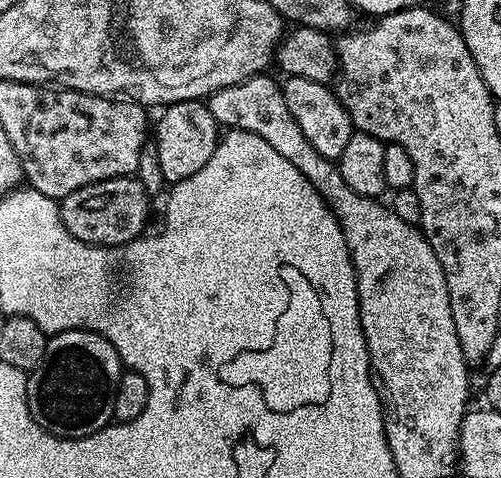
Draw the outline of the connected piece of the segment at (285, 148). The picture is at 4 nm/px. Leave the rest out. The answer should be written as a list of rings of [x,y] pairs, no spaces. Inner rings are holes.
[[[270,74],[250,76],[243,84],[233,84],[227,88],[222,88],[210,95],[208,103],[212,118],[217,120],[219,125],[225,126],[227,129],[243,128],[254,134],[260,134],[260,138],[264,138],[264,142],[268,142],[268,146],[272,146],[272,150],[276,150],[283,158],[288,158],[292,162],[292,166],[296,166],[296,170],[300,170],[300,174],[304,174],[304,178],[308,178],[308,182],[312,182],[314,189],[322,196],[322,201],[332,209],[334,216],[338,219],[338,223],[342,225],[342,233],[350,251],[350,261],[354,263],[354,275],[358,278],[358,317],[360,318],[362,333],[366,339],[366,349],[370,355],[370,371],[380,385],[380,399],[384,405],[384,419],[386,422],[386,437],[388,438],[388,446],[392,450],[392,458],[394,460],[414,460],[414,456],[420,454],[418,452],[418,436],[414,438],[414,432],[416,432],[414,430],[414,424],[418,424],[414,420],[414,418],[418,418],[418,412],[414,412],[414,408],[420,408],[420,410],[422,408],[428,408],[426,414],[424,412],[420,414],[422,418],[426,416],[426,432],[428,432],[426,434],[428,436],[428,444],[426,446],[430,446],[430,428],[440,428],[440,430],[444,428],[448,432],[448,434],[444,434],[446,440],[440,440],[440,442],[444,442],[446,448],[452,450],[452,446],[459,446],[458,439],[462,434],[462,420],[466,417],[468,411],[468,405],[466,405],[466,391],[470,388],[469,382],[466,381],[468,365],[465,358],[462,357],[460,338],[456,338],[456,322],[452,322],[452,306],[448,302],[448,282],[446,281],[446,275],[436,258],[436,254],[432,250],[432,246],[427,242],[426,237],[422,235],[421,231],[415,225],[404,222],[404,218],[397,216],[381,199],[365,196],[364,194],[356,194],[356,190],[352,190],[352,186],[348,186],[348,182],[344,182],[337,163],[324,158],[324,154],[320,154],[320,150],[316,150],[316,146],[312,146],[312,142],[308,142],[308,138],[304,138],[304,130],[300,130],[300,126],[296,126],[296,118],[292,118],[292,110],[288,110],[288,106],[284,102],[282,84],[279,81],[274,81],[270,77]]]

